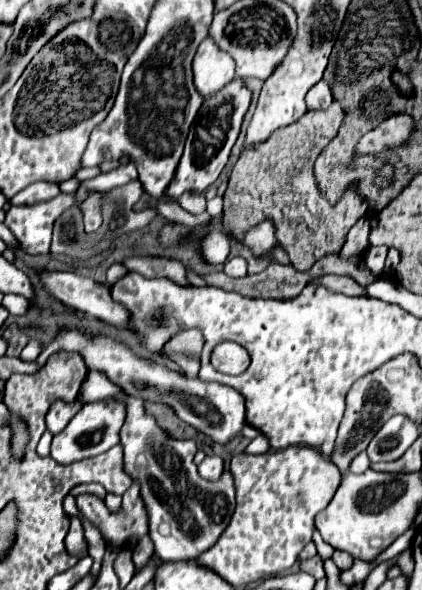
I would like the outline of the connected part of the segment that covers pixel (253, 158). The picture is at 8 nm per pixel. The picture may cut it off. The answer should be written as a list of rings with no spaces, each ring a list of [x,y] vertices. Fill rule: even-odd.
[[[334,100],[326,110],[308,110],[292,126],[278,128],[268,140],[242,152],[224,194],[224,224],[232,236],[240,236],[244,230],[256,226],[256,222],[272,218],[278,244],[288,252],[298,272],[308,270],[312,262],[324,254],[340,252],[348,230],[368,210],[368,200],[360,198],[356,190],[346,190],[342,198],[330,206],[314,178],[314,162],[322,148],[336,136],[342,118],[344,110]]]

